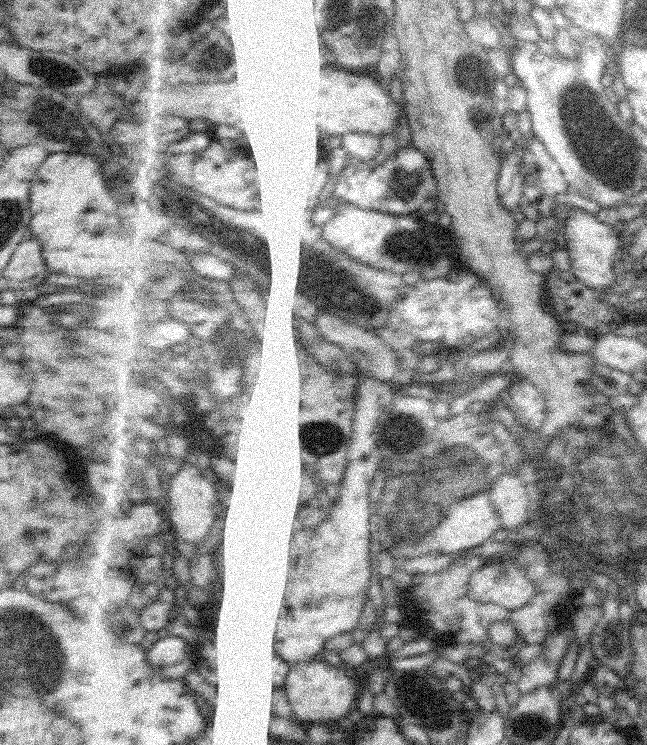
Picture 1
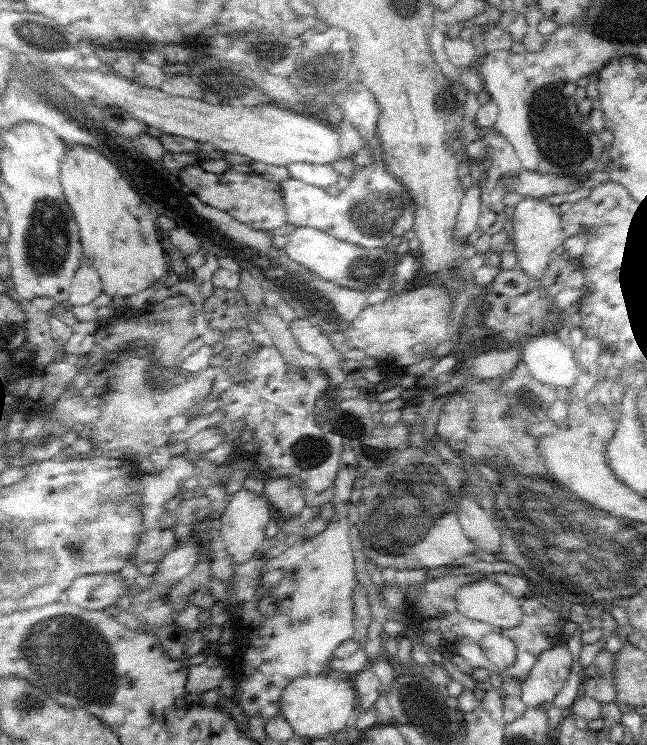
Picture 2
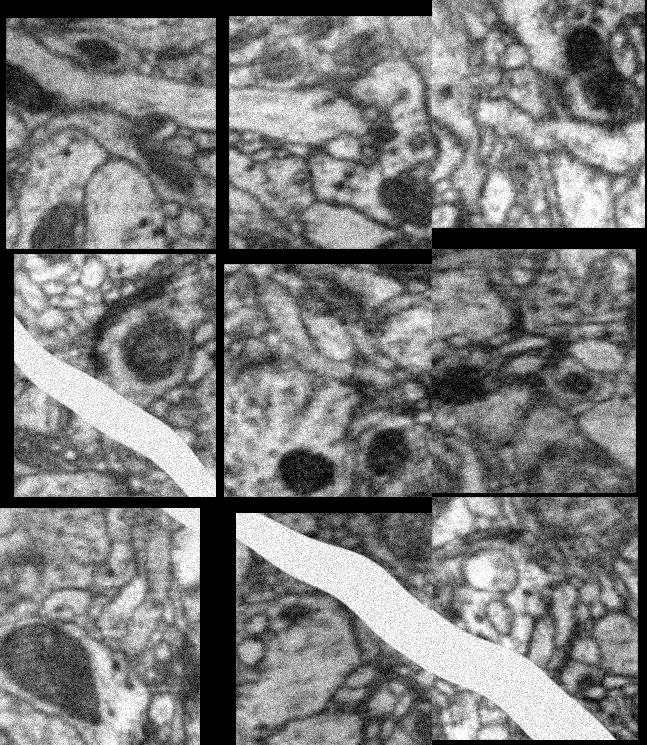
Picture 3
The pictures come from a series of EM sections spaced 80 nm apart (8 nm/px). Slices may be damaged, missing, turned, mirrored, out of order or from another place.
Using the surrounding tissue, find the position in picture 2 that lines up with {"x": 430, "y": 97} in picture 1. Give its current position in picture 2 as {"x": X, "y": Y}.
{"x": 401, "y": 128}

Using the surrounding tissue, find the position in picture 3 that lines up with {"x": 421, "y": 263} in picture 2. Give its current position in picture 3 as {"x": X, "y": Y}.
{"x": 455, "y": 220}

